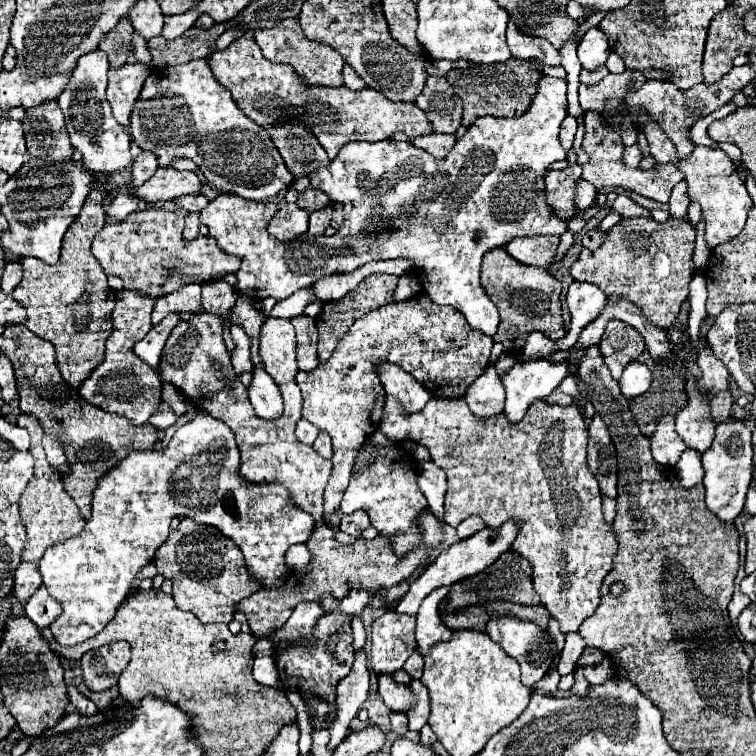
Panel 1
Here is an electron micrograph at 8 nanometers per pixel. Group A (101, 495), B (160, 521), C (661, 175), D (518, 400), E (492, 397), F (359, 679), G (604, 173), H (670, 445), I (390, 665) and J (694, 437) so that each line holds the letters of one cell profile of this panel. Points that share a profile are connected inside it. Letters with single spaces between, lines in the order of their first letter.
A B
C G
D
E
F
H
I
J

